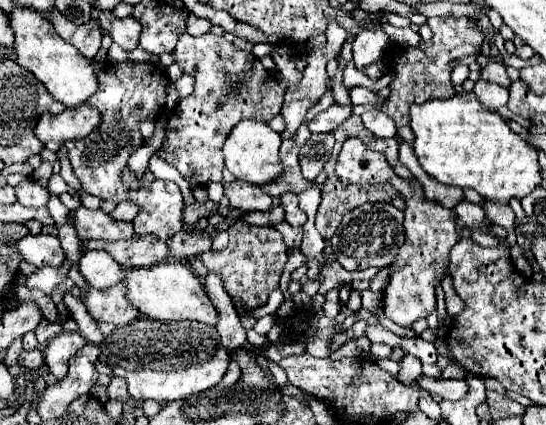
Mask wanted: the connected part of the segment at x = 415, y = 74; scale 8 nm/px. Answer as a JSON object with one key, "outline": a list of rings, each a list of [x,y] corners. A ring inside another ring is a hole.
{"outline":[[[430,17],[428,19],[430,29],[434,31],[434,37],[430,43],[420,41],[418,47],[392,47],[390,49],[390,65],[386,65],[394,73],[392,81],[392,93],[384,103],[384,113],[394,119],[398,137],[412,143],[414,133],[410,131],[410,105],[424,103],[430,99],[450,99],[456,91],[450,83],[450,61],[466,55],[474,55],[480,51],[480,45],[484,41],[484,35],[476,29],[476,23],[468,17]]]}

